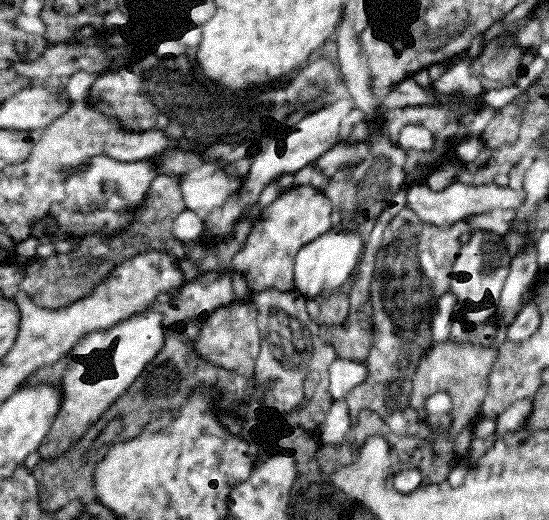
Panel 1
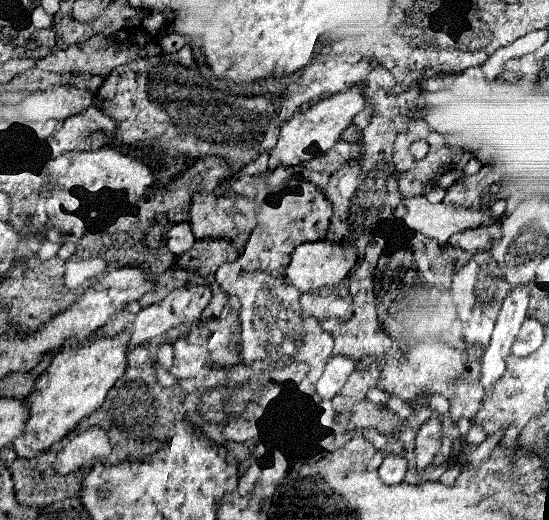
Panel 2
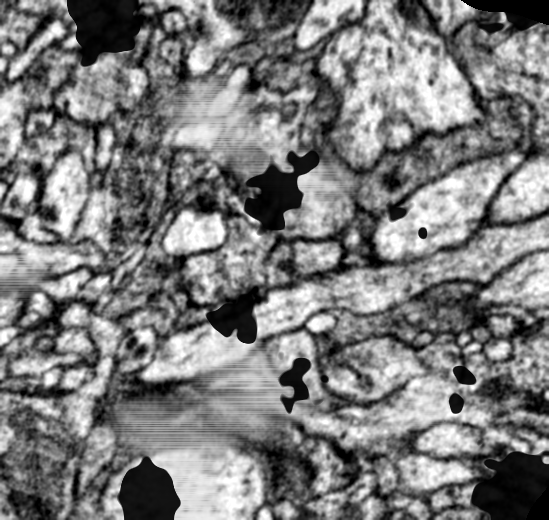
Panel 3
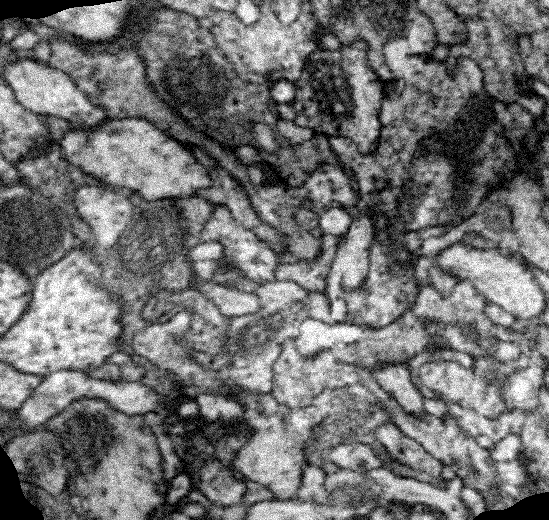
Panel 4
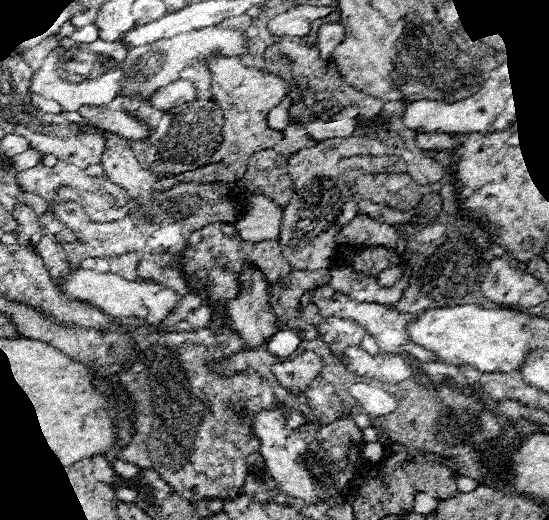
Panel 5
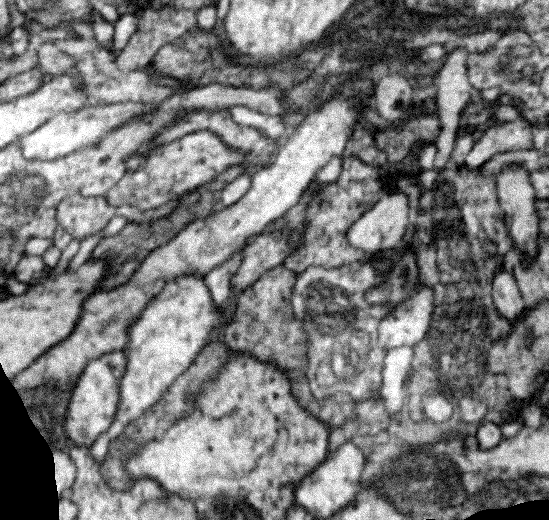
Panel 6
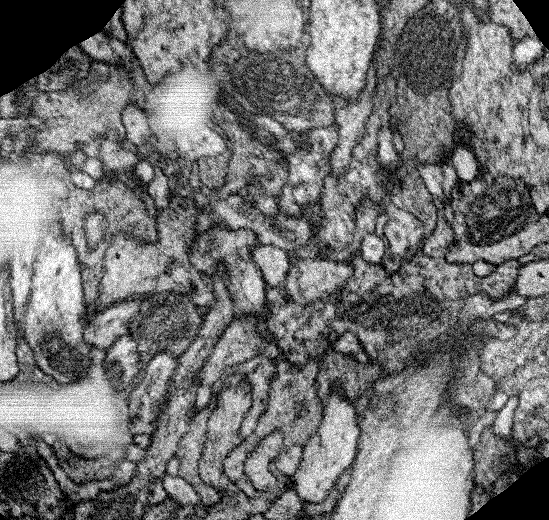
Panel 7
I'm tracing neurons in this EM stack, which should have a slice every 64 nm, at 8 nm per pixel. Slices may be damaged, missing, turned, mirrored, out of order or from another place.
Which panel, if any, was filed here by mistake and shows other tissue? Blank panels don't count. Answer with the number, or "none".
none

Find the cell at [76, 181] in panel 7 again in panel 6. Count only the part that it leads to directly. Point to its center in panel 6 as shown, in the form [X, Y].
[490, 435]

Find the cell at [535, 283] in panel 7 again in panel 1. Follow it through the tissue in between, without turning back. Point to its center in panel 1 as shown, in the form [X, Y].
[31, 109]

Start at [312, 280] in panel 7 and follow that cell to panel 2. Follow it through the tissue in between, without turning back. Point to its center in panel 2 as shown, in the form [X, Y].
[221, 214]

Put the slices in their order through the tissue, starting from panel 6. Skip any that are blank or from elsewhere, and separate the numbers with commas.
6, 3, 1, 2, 5, 4, 7

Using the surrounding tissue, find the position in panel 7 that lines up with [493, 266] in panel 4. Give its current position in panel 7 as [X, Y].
[338, 427]

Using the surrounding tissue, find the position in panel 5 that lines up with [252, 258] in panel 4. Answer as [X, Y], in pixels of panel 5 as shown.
[349, 279]

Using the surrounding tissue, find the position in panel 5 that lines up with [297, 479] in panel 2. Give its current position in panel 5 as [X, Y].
[427, 91]

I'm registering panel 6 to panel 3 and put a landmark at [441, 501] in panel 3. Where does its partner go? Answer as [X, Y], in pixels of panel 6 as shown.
[40, 71]

